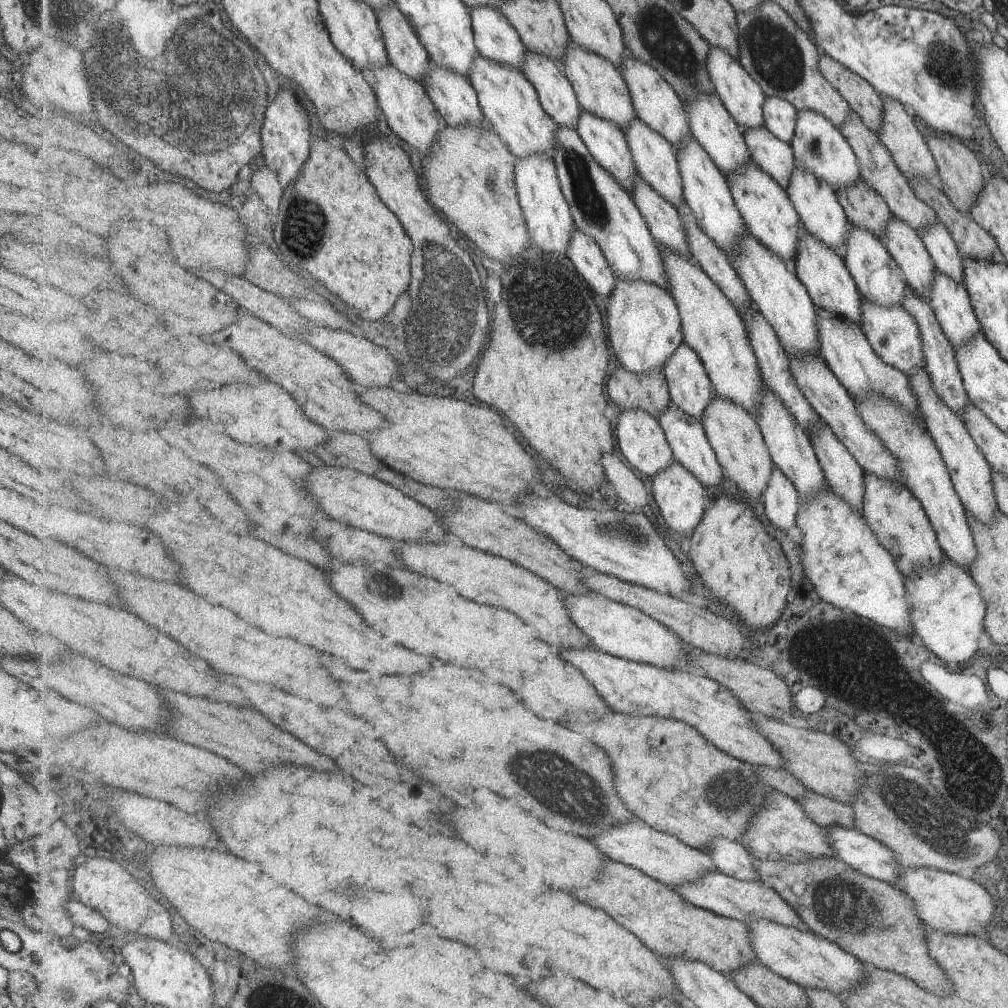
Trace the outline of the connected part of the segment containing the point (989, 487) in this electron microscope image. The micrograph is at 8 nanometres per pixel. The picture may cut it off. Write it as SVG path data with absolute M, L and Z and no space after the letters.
M923 367L917 368L912 374L909 374L909 383L911 392L914 392L918 399L924 427L942 454L942 459L950 473L950 479L953 481L954 491L962 502L965 512L969 512L981 524L989 524L997 507L993 487L993 470L990 468L990 464L982 455L977 442L966 431L962 419L953 409L947 408L943 400L939 400L934 386L931 385L930 377L927 376Z

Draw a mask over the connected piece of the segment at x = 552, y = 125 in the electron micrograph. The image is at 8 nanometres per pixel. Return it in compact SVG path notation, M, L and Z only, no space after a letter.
M478 54L469 78L478 92L479 104L482 104L488 123L509 144L511 152L518 158L525 158L535 152L555 156L558 122L543 108L538 89L527 80L521 69L509 64L497 64L495 60L487 60Z

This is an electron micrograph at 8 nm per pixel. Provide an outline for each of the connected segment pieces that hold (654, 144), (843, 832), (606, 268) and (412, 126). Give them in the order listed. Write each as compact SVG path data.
M638 116L630 128L627 128L626 137L631 152L634 152L635 164L641 177L645 178L645 181L651 184L665 200L669 200L678 209L684 198L684 182L674 145L665 136L661 136L657 130L651 128L649 124L645 124Z
M833 825L828 829L839 859L870 877L884 880L890 885L896 884L902 867L893 852L883 846L883 842L854 828Z
M575 226L567 252L576 271L608 302L617 286L617 279L599 242Z
M391 62L383 68L375 68L372 72L376 80L374 90L379 108L386 117L387 125L403 141L415 147L421 156L429 154L429 150L431 150L439 130L443 127L444 121L424 83L407 76L407 72L401 72Z

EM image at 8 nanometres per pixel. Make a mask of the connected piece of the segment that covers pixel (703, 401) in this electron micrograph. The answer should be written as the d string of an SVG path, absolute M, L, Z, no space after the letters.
M683 342L663 368L672 403L702 420L715 396L714 384L702 357L691 345Z

